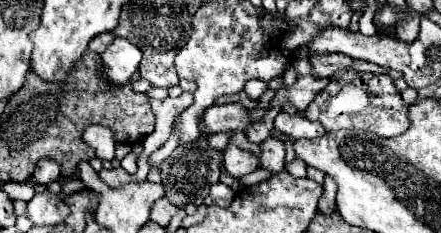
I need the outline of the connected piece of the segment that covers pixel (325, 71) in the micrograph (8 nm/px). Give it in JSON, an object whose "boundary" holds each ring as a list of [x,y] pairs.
{"boundary":[[[332,53],[332,55],[312,55],[310,63],[314,67],[314,71],[320,77],[334,77],[334,73],[342,71],[342,69],[358,69],[364,73],[386,73],[382,67],[366,63],[366,61],[356,61],[352,57],[346,57],[342,53]]]}

